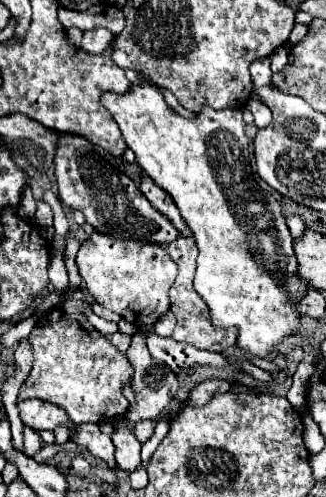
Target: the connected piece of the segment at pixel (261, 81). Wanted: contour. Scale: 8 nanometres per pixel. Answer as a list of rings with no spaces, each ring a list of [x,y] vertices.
[[[268,57],[256,59],[256,61],[250,65],[250,73],[252,73],[252,83],[254,83],[254,87],[264,87],[264,85],[270,85],[270,83],[272,83],[270,59],[268,59]]]

